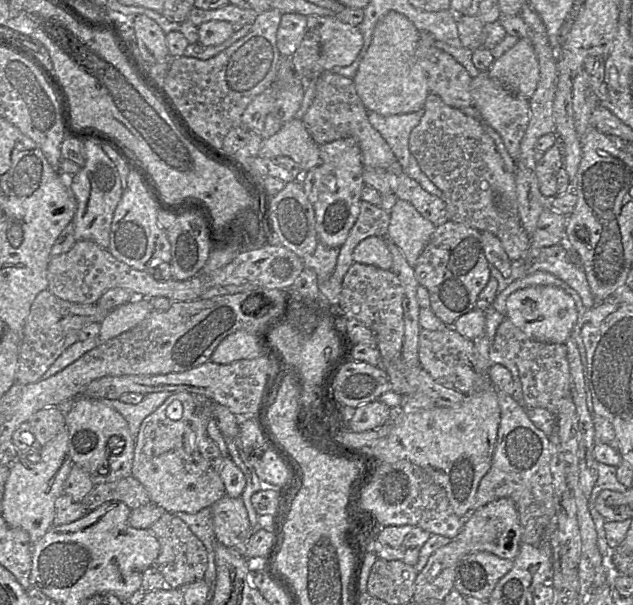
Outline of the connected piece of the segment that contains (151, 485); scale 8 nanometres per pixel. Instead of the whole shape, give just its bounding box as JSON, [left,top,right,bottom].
[131,393,225,514]

